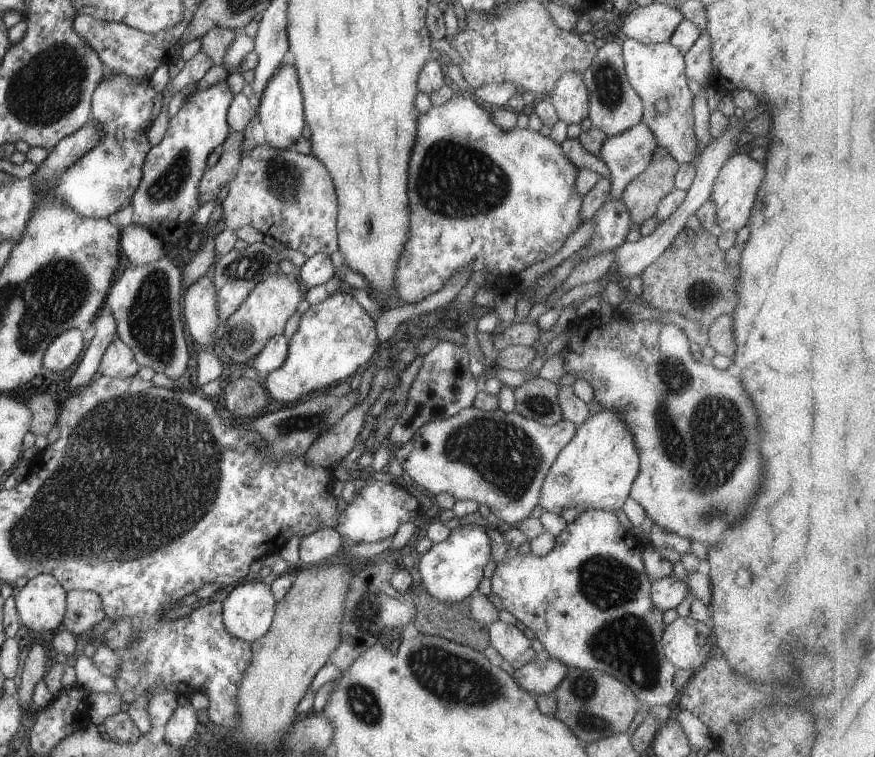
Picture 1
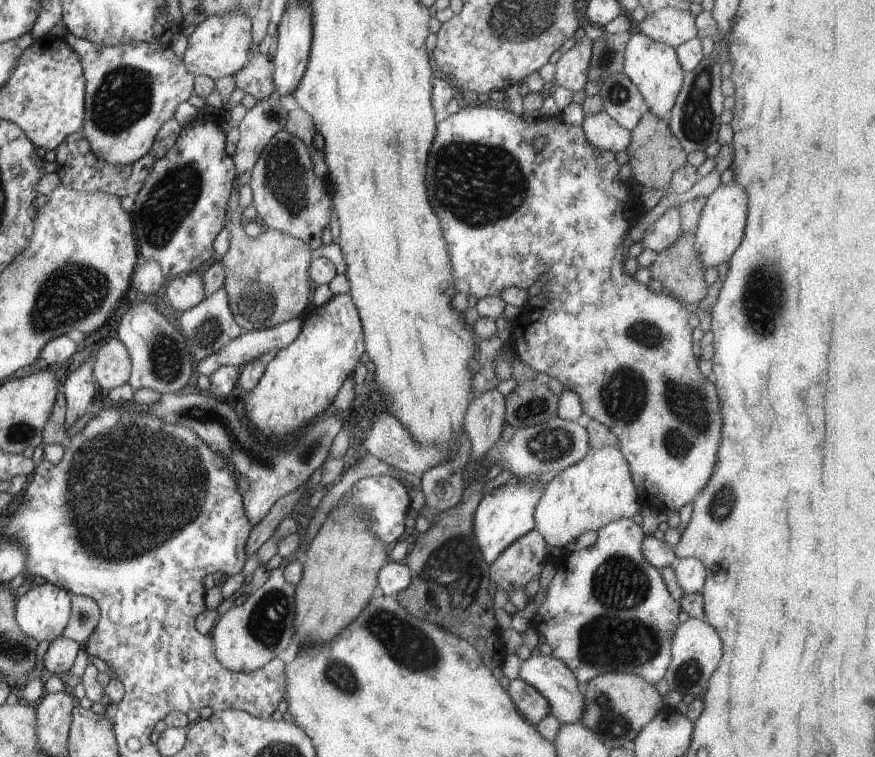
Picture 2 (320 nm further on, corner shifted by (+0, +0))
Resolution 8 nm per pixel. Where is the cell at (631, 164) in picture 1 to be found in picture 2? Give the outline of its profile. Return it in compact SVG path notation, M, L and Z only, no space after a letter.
M604 110L588 114L581 128L590 145L612 154L624 152L632 142L631 132L619 126Z

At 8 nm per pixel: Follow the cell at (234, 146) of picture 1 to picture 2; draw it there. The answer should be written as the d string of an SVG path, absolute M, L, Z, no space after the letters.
M274 93L258 101L253 108L247 110L246 116L242 118L238 126L240 138L236 142L236 152L232 156L238 175L252 170L270 140L279 131L284 131L288 110L282 106L280 97Z

